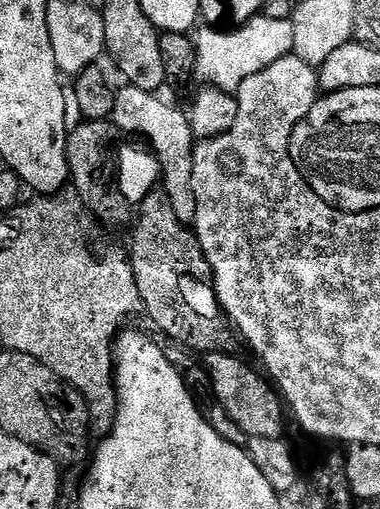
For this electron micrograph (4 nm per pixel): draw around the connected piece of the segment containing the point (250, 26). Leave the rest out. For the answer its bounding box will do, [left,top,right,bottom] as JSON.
[196,16,293,92]

